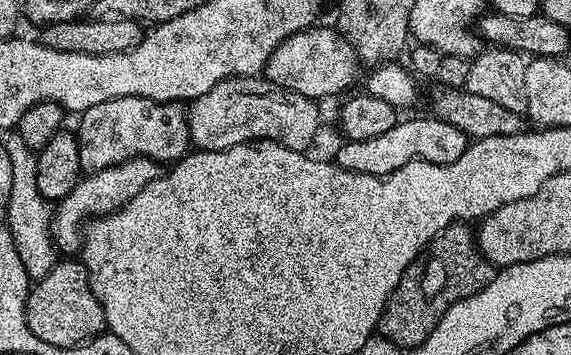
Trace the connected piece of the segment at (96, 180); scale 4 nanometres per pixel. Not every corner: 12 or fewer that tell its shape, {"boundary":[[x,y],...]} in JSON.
{"boundary":[[149,157],[85,173],[53,211],[53,243],[81,248],[90,219],[118,213],[163,175]]}

